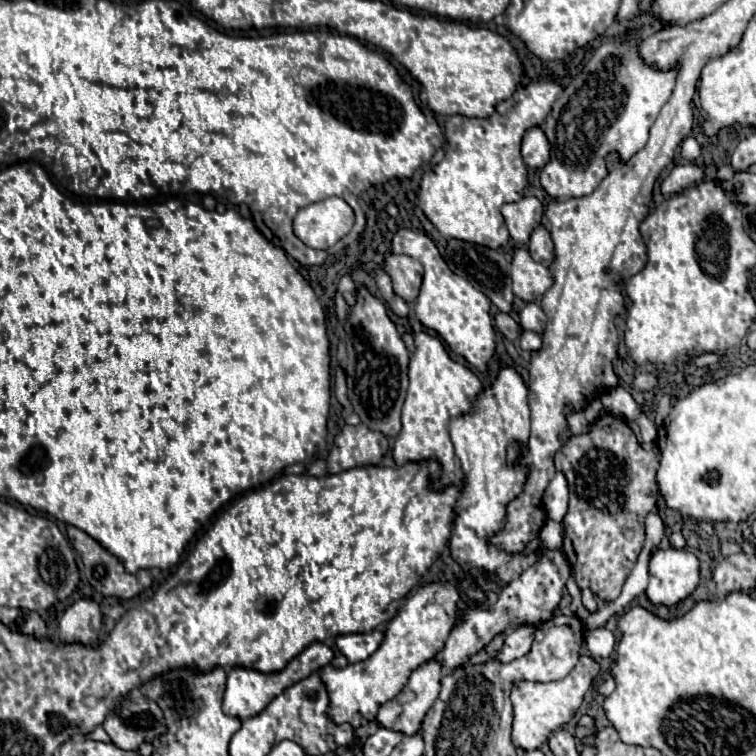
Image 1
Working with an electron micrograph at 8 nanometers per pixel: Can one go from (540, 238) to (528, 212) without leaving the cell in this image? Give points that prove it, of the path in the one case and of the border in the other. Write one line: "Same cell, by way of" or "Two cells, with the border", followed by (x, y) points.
Two cells, with the border (526, 246), (529, 236), (531, 235), (531, 232), (535, 229), (535, 226), (538, 226), (540, 223), (544, 222)

